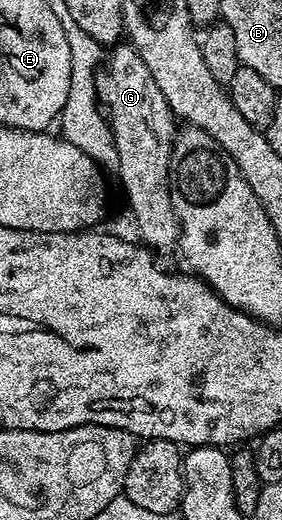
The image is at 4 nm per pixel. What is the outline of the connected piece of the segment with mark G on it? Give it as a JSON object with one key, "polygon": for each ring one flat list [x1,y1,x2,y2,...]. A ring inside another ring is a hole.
{"polygon":[[117,45,108,52,97,72,97,97,113,131,117,150,115,174,125,186,129,207,137,218,140,242,154,252,169,251,181,241,181,226,175,217,169,192,169,162,173,152,175,116,167,105,151,69,143,65,143,57,131,45]]}

